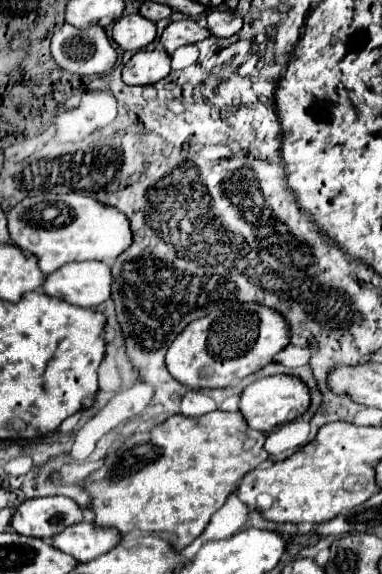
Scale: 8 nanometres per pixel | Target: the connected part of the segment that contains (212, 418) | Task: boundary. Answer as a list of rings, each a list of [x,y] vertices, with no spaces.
[[[209,412],[199,418],[169,416],[165,422],[157,424],[149,432],[137,432],[125,440],[125,444],[105,456],[103,466],[93,470],[83,488],[89,494],[87,508],[93,510],[93,526],[97,528],[115,528],[125,536],[131,530],[141,530],[149,534],[167,536],[175,552],[189,546],[195,538],[203,534],[211,516],[225,504],[233,486],[241,478],[267,460],[263,450],[265,434],[249,430],[239,412]]]

